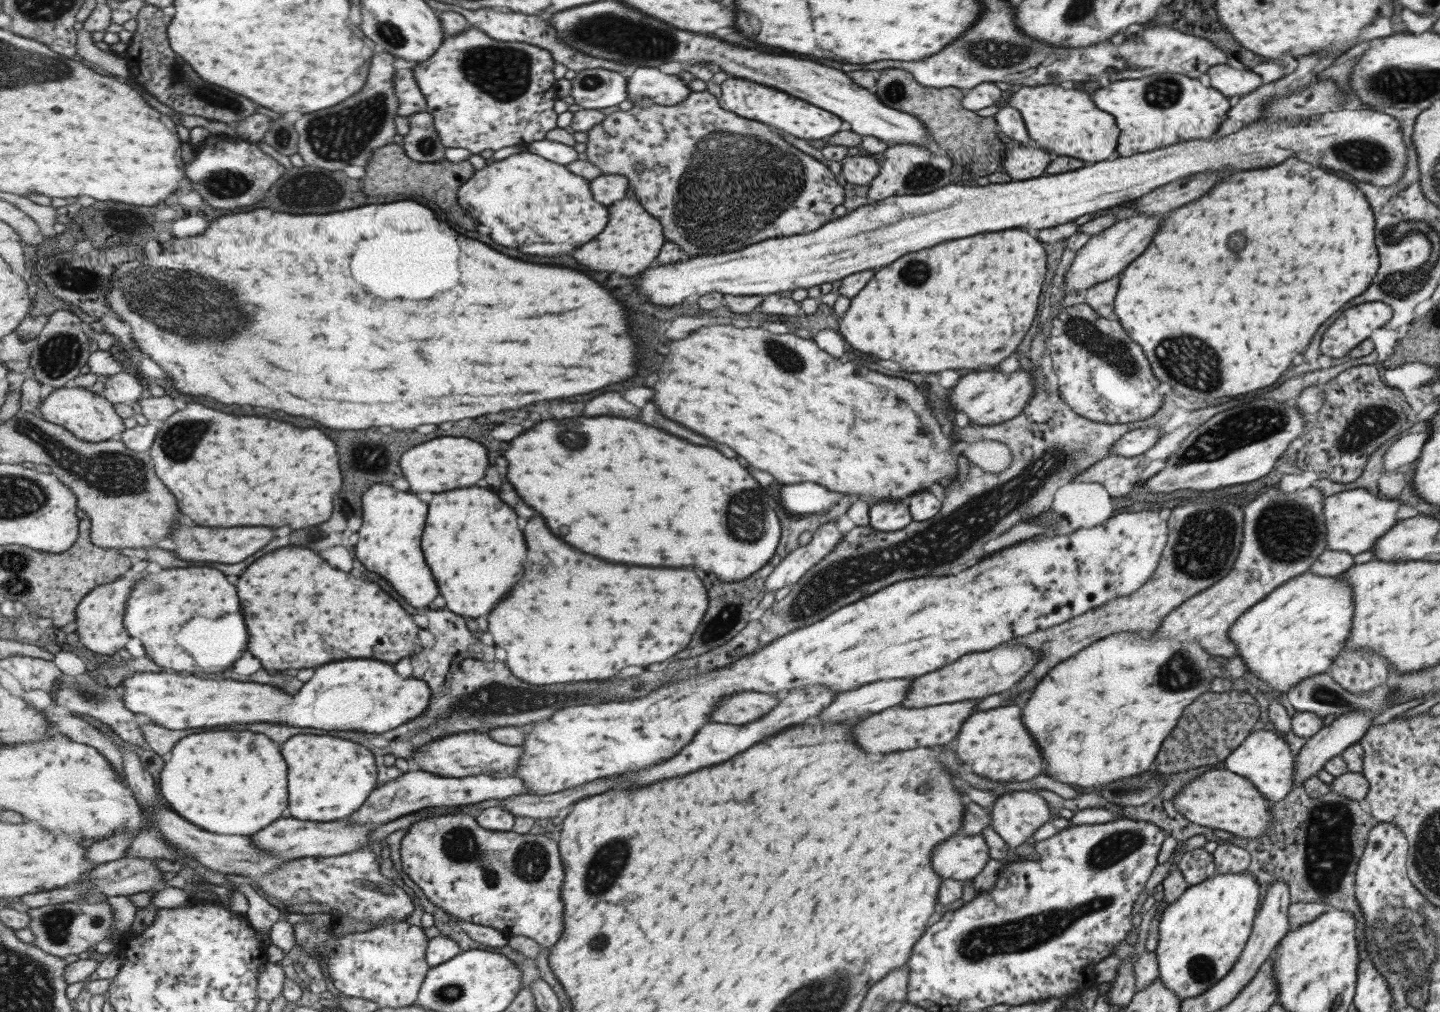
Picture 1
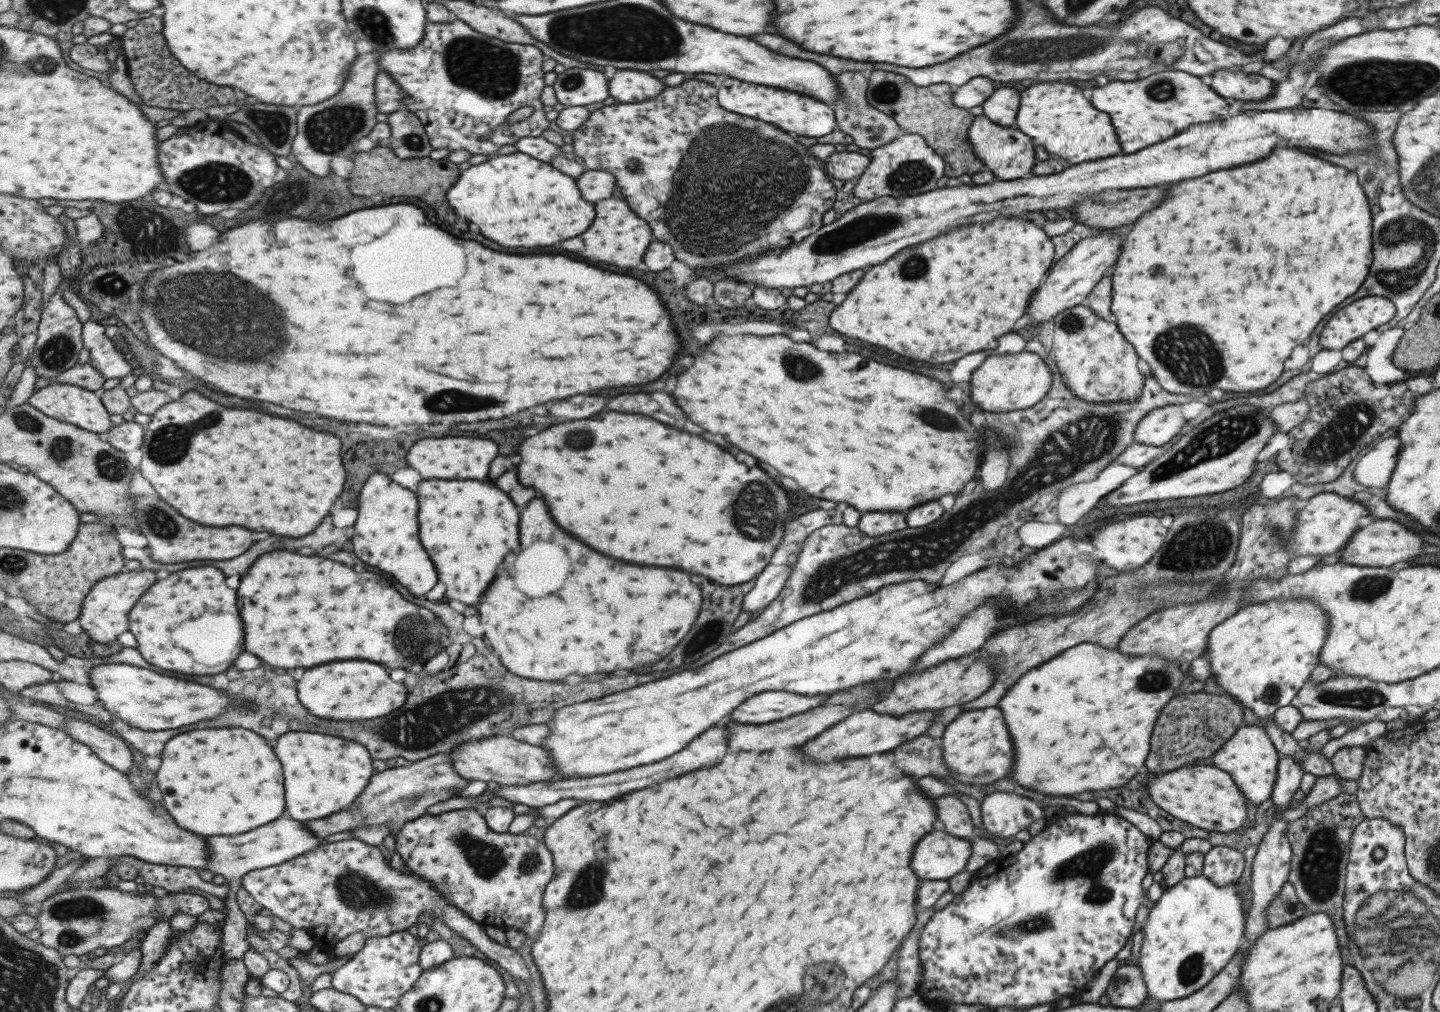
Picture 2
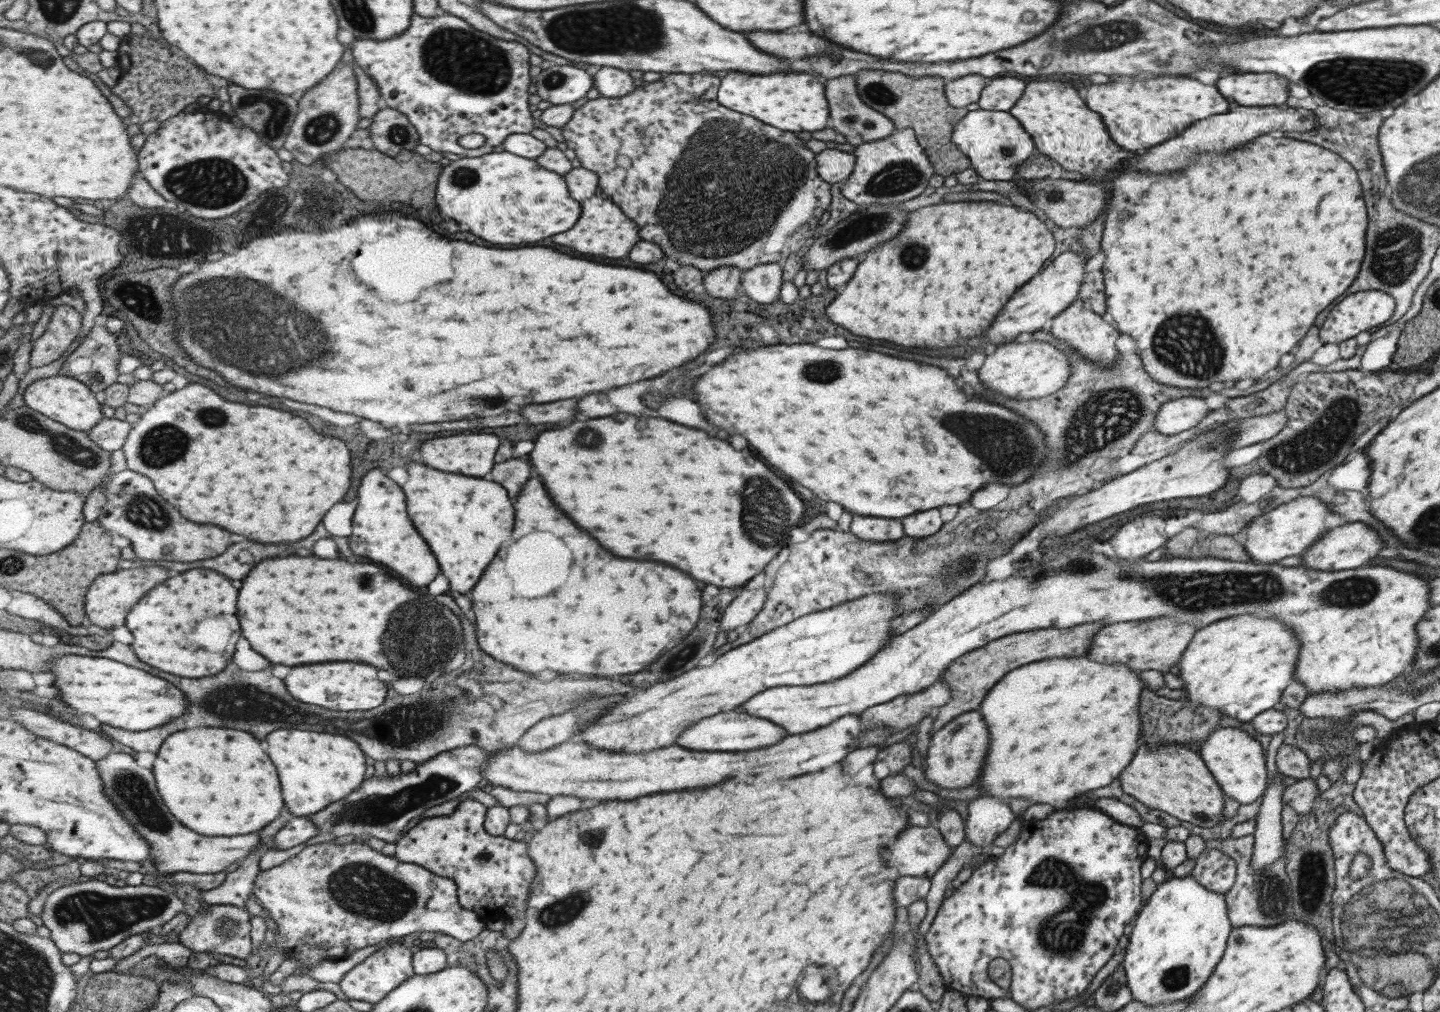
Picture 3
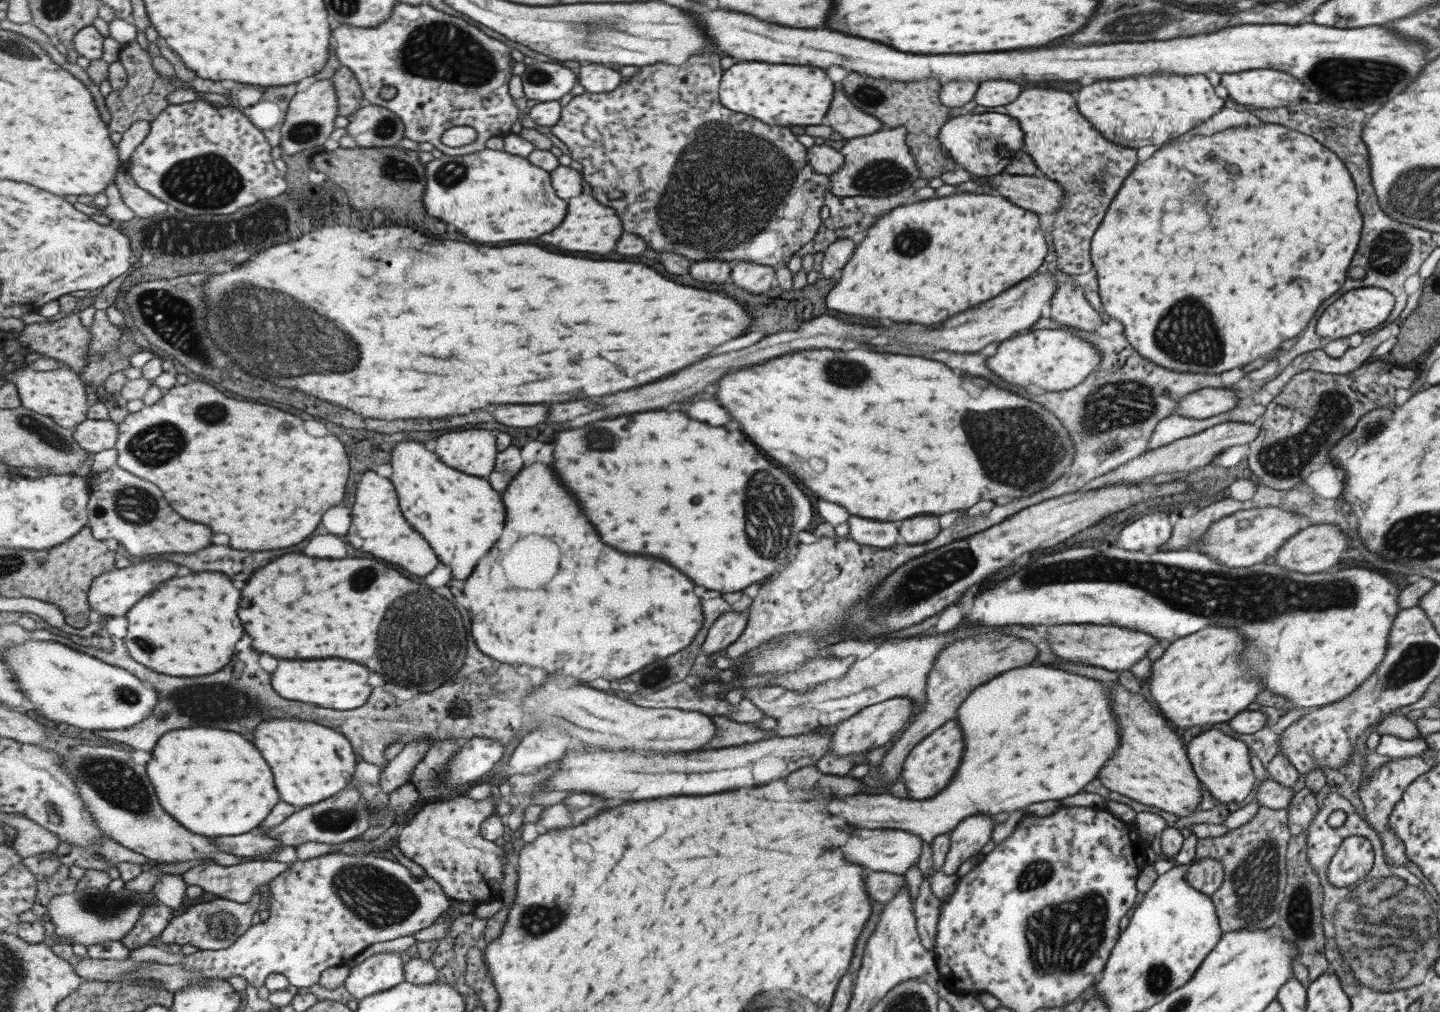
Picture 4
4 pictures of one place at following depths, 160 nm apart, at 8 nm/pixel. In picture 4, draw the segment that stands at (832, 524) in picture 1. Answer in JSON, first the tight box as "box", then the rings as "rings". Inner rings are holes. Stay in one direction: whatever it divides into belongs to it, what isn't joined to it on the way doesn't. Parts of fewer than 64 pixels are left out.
{"box":[702,610,748,655],"rings":[[[728,610],[709,629],[709,635],[703,644],[702,653],[711,655],[732,644],[742,633],[747,622],[748,612],[733,612]]]}

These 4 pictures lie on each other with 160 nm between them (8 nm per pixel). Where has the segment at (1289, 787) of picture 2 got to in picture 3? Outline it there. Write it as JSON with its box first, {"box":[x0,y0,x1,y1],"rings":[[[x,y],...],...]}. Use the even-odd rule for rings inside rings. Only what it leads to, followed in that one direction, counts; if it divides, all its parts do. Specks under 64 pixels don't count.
{"box":[1251,772,1286,871],"rings":[[[1277,772],[1275,778],[1265,789],[1255,818],[1255,828],[1252,835],[1251,866],[1254,871],[1262,871],[1271,866],[1279,857],[1283,857],[1285,840],[1282,840],[1280,812],[1282,792],[1286,787],[1282,784],[1283,775]]]}

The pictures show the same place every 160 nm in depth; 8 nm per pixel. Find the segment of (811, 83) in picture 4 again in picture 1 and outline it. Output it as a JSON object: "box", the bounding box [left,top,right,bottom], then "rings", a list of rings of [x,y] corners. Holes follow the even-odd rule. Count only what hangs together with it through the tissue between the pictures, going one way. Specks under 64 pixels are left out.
{"box":[720,78,841,140],"rings":[[[729,78],[720,84],[721,102],[726,111],[733,111],[733,114],[741,114],[741,118],[765,122],[769,126],[775,126],[795,138],[805,138],[805,140],[819,140],[835,134],[841,126],[841,118],[825,112],[821,108],[815,108],[807,102],[801,102],[799,98],[793,98],[789,94],[783,94],[779,90],[773,90],[769,86],[761,86],[749,80],[737,80]]]}

